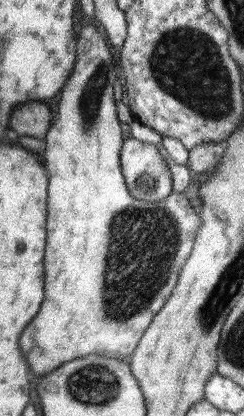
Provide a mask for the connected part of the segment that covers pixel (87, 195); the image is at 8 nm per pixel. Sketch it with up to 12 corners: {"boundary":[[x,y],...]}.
{"boundary":[[84,25],[48,128],[46,375],[130,355],[201,224],[130,195],[111,45]]}

